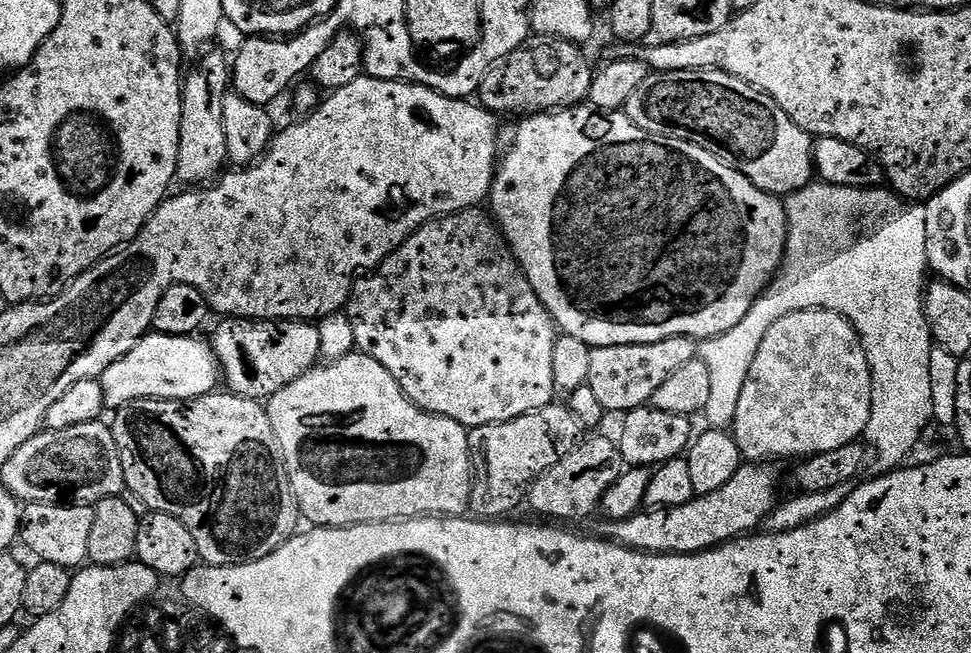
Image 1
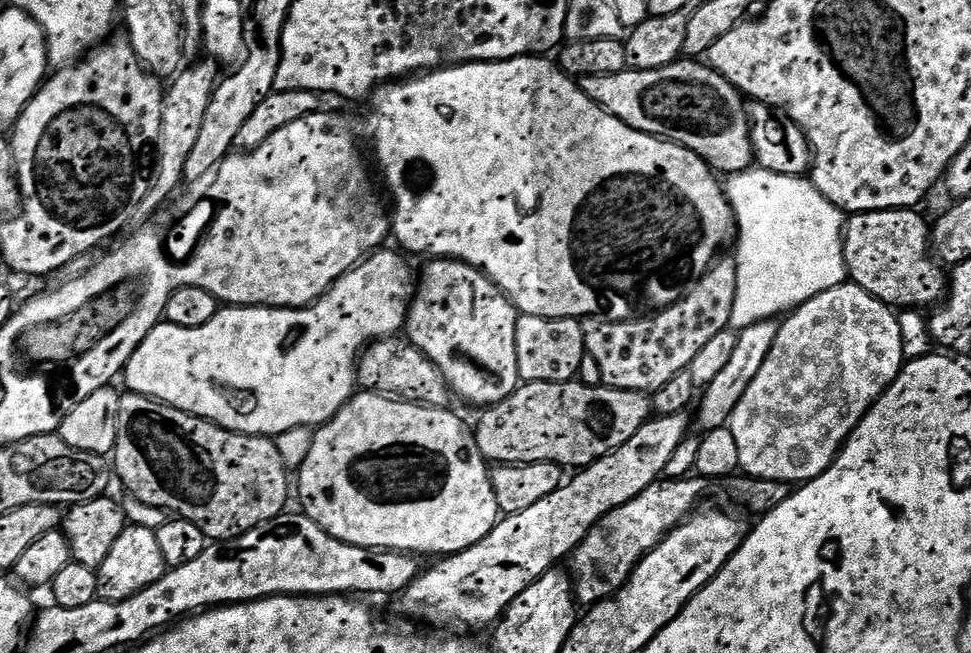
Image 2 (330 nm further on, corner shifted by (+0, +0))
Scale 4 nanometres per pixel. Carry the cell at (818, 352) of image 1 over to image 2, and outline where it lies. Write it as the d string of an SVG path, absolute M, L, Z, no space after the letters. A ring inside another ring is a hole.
M845 282L834 286L834 290L826 290L814 298L810 298L780 324L778 338L774 338L774 346L770 346L770 354L766 354L766 362L762 362L762 370L758 370L754 382L750 382L746 394L742 394L742 402L738 402L734 414L728 419L727 428L734 434L734 443L738 445L739 471L754 480L807 482L818 478L836 461L836 456L844 447L844 443L847 442L849 434L856 429L858 422L862 422L862 418L872 408L873 402L892 385L894 378L898 378L898 374L905 363L902 330L899 328L897 313L866 290L862 290L862 286Z

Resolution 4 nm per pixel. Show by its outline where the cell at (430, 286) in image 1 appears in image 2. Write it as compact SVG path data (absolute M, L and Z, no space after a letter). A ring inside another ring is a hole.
M432 258L424 269L419 269L418 279L414 284L412 303L408 306L406 338L446 378L453 397L465 400L468 404L487 406L497 404L510 394L514 394L522 381L518 374L518 350L516 349L516 321L518 313L508 295L480 269L461 260L451 258Z

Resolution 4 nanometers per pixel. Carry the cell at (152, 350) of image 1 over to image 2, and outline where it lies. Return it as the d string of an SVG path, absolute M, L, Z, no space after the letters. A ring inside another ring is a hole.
M388 246L381 247L305 308L224 306L206 326L183 328L167 322L157 324L126 362L122 373L122 381L128 387L125 389L247 436L275 438L294 427L315 429L332 418L357 391L356 365L361 352L373 340L397 335L407 325L414 268L412 272L403 260L405 257L396 252L391 252Z

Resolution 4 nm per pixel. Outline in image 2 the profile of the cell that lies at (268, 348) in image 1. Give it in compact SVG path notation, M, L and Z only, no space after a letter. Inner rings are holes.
M399 335L373 340L361 352L356 365L356 382L361 389L383 392L386 396L408 400L411 404L425 404L427 408L448 408L448 400L453 399L452 389L448 387L446 378L442 378L438 366L434 366L434 362L430 362L418 346Z

